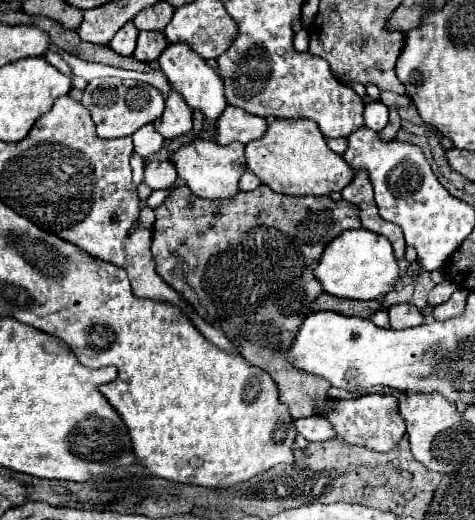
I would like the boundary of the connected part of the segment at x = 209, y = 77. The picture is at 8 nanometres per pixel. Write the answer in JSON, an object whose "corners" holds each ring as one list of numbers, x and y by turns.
{"corners":[[170,44,168,50,164,50,164,54,158,58,158,62,160,62,160,68,164,70,170,86,178,94,182,94,184,102,192,110,200,110,204,120,216,120,224,112,224,108,228,104,226,104,226,98,224,98,224,82,222,82,222,78,198,54,188,50,188,46]]}

